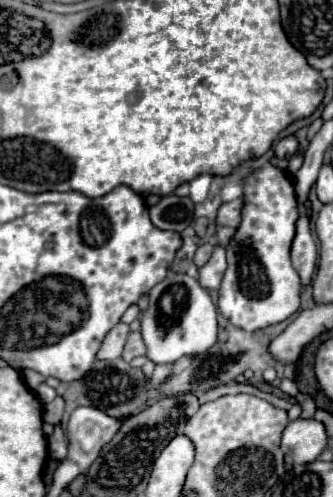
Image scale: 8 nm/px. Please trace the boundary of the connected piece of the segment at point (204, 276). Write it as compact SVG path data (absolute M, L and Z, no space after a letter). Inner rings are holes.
M216 246L210 260L198 268L198 282L206 290L218 290L222 282L222 274L226 272L226 250L222 246Z

